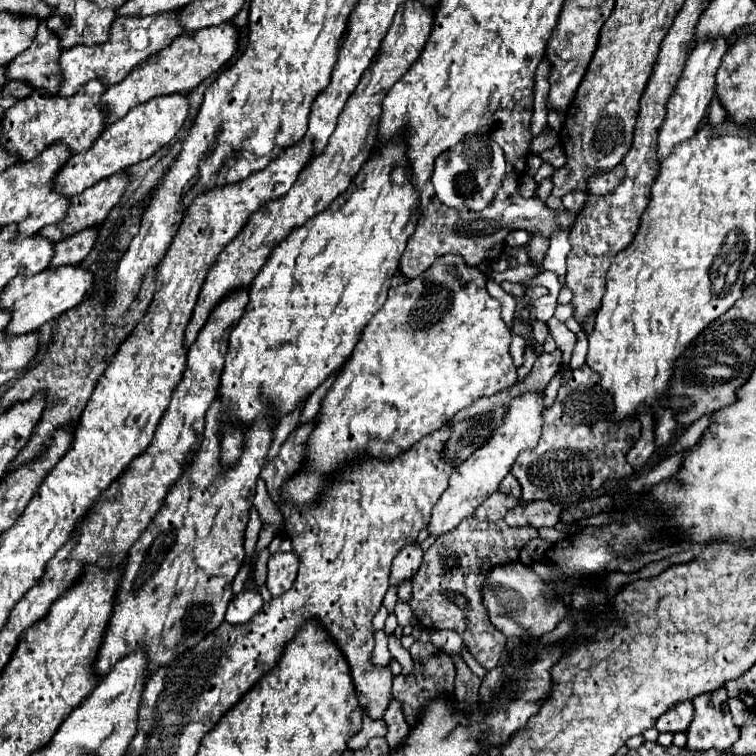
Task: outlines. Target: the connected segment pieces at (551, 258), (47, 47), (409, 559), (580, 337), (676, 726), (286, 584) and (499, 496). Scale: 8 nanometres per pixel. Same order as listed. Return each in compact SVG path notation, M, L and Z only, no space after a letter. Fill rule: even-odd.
M563 229L563 233L553 233L553 241L551 241L547 257L545 257L545 269L557 273L561 287L565 287L565 259L569 253L567 235L569 233L565 233L565 229Z
M43 19L31 47L9 63L7 79L23 79L37 89L47 87L51 79L61 79L61 53L61 39L57 39Z
M415 543L405 545L405 549L401 549L401 553L393 559L389 585L391 585L391 587L399 587L403 581L411 579L413 573L419 569L421 561L423 561L423 551L421 551L421 547L415 545Z
M569 319L565 325L567 325L567 327L569 327L573 333L576 333L577 336L578 343L576 343L573 349L569 365L572 368L578 369L581 368L586 361L585 358L588 352L588 337L585 335L577 321Z
M681 701L675 707L671 707L667 713L663 713L657 719L657 731L661 733L677 733L677 731L687 731L687 727L693 721L693 703L691 701Z
M275 553L269 557L269 573L267 573L267 589L271 591L273 597L283 595L285 591L291 589L295 577L297 577L297 569L299 569L299 561L297 555L291 553Z
M493 493L491 497L487 497L477 507L477 511L473 513L473 517L479 519L479 521L499 521L499 519L505 517L505 513L509 509L515 509L517 505L519 505L519 499L503 495L503 493Z

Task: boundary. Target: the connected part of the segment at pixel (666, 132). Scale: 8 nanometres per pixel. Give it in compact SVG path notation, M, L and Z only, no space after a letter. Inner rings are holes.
M719 37L715 41L701 41L695 47L695 51L687 57L685 69L677 81L677 87L667 101L665 121L659 129L659 137L657 137L657 161L659 163L663 163L663 159L675 149L677 143L689 141L697 133L697 129L707 113L707 107L715 95L715 73L721 65L725 51L727 51L727 41Z

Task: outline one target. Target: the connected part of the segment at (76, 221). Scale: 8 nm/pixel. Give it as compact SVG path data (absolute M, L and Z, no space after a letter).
M117 173L117 177L105 177L93 185L93 189L85 189L85 193L71 199L71 207L67 217L57 225L49 225L41 229L41 235L51 241L61 241L73 233L79 233L87 227L101 225L109 211L119 203L125 187L129 185L129 173Z

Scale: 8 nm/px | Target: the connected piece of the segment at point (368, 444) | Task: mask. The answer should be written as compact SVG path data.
M443 255L421 277L389 289L385 305L363 329L353 355L321 401L315 427L305 443L303 465L283 485L283 497L277 509L281 505L315 505L337 473L365 457L397 459L413 443L441 429L457 411L469 407L475 399L495 395L517 383L517 367L509 353L511 333L501 319L499 301L487 293L485 283L487 277L477 267L465 265L463 257Z

